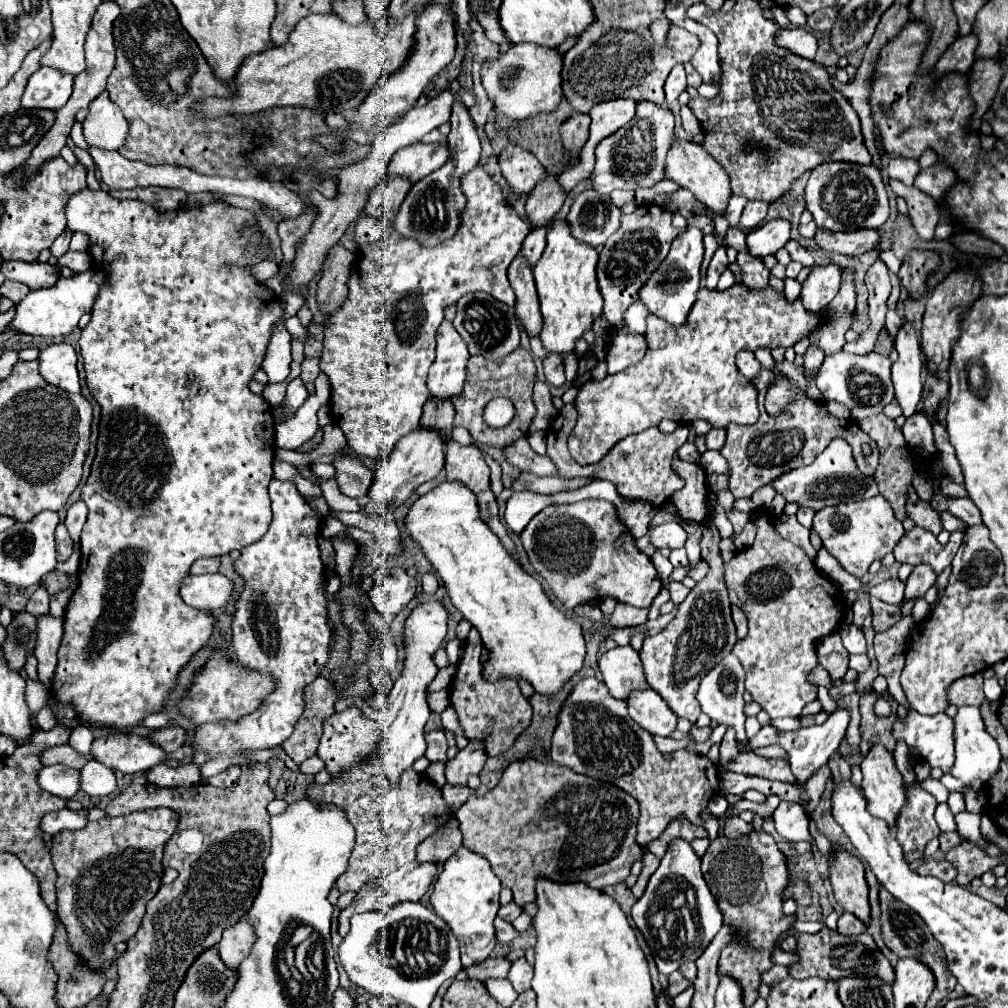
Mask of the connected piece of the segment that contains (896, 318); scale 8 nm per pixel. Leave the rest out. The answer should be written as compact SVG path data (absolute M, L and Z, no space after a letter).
M888 310L885 318L885 327L891 336L895 336L895 332L901 328L901 316L895 310Z

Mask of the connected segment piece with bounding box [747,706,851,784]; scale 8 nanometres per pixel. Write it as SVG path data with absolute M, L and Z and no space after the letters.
M837 706L829 718L821 724L821 726L813 726L813 728L799 728L799 730L793 730L793 732L777 732L773 726L769 726L769 716L767 712L761 710L757 714L757 719L761 722L761 730L749 740L747 746L767 746L767 744L779 744L781 748L785 748L789 752L789 764L791 764L791 772L799 778L801 784L805 784L805 780L817 770L821 768L823 764L827 764L829 756L839 748L841 740L845 738L845 730L849 726L849 720L851 720L851 714L849 710Z

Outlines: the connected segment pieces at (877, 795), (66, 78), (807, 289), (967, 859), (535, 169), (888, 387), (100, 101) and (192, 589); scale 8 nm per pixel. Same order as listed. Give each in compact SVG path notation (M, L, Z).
M883 744L871 746L869 754L861 762L863 770L863 792L867 796L873 816L885 818L891 828L895 826L895 812L903 806L903 776L895 766L893 752Z
M41 66L27 82L21 100L23 108L59 110L73 92L73 76L49 66Z
M835 264L815 266L809 272L809 278L801 284L799 298L803 300L803 308L811 314L819 314L825 306L835 298L841 284L841 270Z
M961 842L955 848L951 848L945 854L945 858L951 864L955 864L955 868L959 872L957 878L955 878L955 882L959 886L969 886L983 872L993 870L997 864L1001 864L1001 858L991 858L981 848L977 848L975 844L969 844L969 842Z
M507 144L503 148L499 154L499 166L511 184L513 194L531 192L531 188L535 188L535 184L545 176L545 168L539 164L539 160L517 144Z
M845 350L825 356L821 368L815 374L815 386L823 394L825 402L841 402L845 404L853 420L863 420L873 414L883 412L883 408L893 400L893 382L891 382L891 360L871 352L865 356L849 354Z
M103 90L89 104L89 114L83 120L83 134L87 144L97 144L99 148L117 150L123 146L127 136L127 120L123 112L111 102L107 90Z
M201 574L201 576L185 576L179 586L179 596L185 604L199 610L215 610L225 608L231 596L233 584L223 574Z

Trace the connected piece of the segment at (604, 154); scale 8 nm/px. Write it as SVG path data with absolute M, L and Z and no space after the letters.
M639 102L637 114L627 128L619 128L613 136L603 138L595 148L595 170L591 174L593 190L611 194L613 190L651 188L665 180L665 156L671 148L675 118L671 110L663 110L651 102Z

